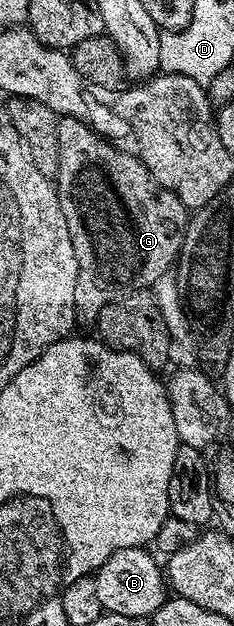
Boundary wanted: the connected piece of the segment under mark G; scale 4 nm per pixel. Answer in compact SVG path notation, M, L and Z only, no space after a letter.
M59 117L58 130L60 131L60 167L58 168L58 176L56 178L56 188L58 198L60 199L60 207L64 211L64 219L70 228L72 247L76 251L76 263L78 264L74 315L81 324L83 321L84 324L93 326L97 322L100 311L104 307L108 307L108 303L112 303L116 299L127 297L133 293L149 290L162 276L169 274L175 268L178 254L182 252L182 240L186 234L188 210L184 203L180 203L180 199L175 193L165 189L150 174L148 167L144 167L144 163L140 163L140 159L136 159L132 155L120 151L115 145L111 145L106 138L101 137L95 129L89 129L80 119L76 119L75 117Z

